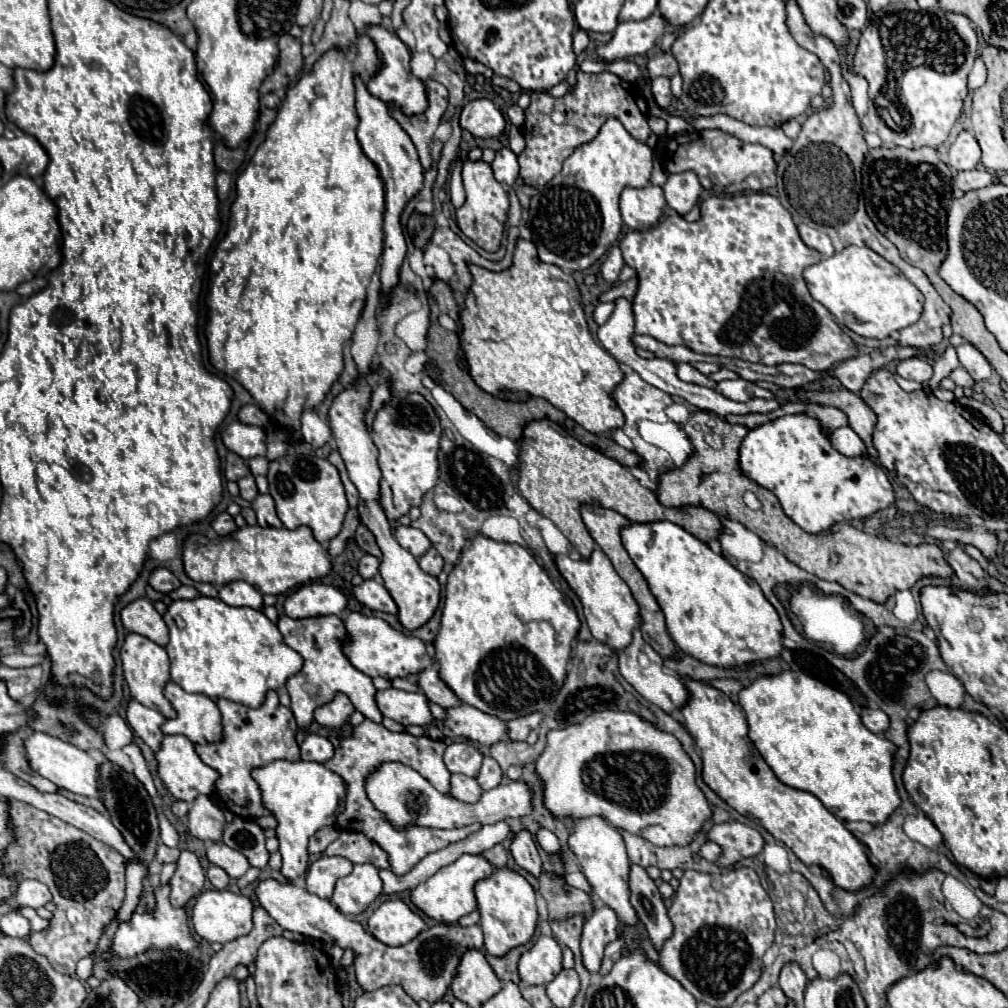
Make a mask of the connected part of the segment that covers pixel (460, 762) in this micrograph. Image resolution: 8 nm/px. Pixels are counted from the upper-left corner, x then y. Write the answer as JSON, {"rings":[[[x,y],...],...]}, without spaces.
{"rings":[[[452,742],[444,752],[444,764],[450,772],[476,776],[482,764],[482,752],[468,742]]]}

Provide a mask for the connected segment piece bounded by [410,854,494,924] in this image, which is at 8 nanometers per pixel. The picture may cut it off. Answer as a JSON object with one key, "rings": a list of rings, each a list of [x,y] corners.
{"rings":[[[464,854],[460,856],[456,862],[440,868],[436,874],[432,874],[426,882],[418,884],[412,892],[410,892],[410,902],[428,918],[438,920],[442,924],[456,924],[458,918],[470,914],[472,910],[476,910],[476,898],[474,898],[474,884],[482,878],[488,878],[492,874],[494,866],[488,864],[482,856],[472,856],[472,854]]]}

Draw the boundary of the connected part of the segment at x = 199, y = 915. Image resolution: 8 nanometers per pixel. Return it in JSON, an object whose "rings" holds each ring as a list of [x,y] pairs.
{"rings":[[[206,890],[194,902],[192,926],[200,938],[224,944],[252,930],[252,908],[254,908],[252,900],[242,894],[234,894],[230,890]]]}

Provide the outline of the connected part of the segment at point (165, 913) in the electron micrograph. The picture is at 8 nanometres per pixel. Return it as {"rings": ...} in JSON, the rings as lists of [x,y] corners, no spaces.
{"rings":[[[158,886],[154,890],[156,894],[156,910],[154,914],[132,914],[132,918],[128,922],[122,922],[112,944],[110,944],[110,950],[108,954],[104,954],[106,958],[112,956],[112,952],[116,956],[122,956],[122,958],[132,958],[148,948],[178,948],[182,952],[188,952],[192,954],[196,950],[196,942],[192,940],[190,936],[190,930],[188,930],[188,916],[184,912],[184,908],[172,908],[170,906],[170,900],[168,900],[168,894],[170,894],[170,888],[168,886]]]}

